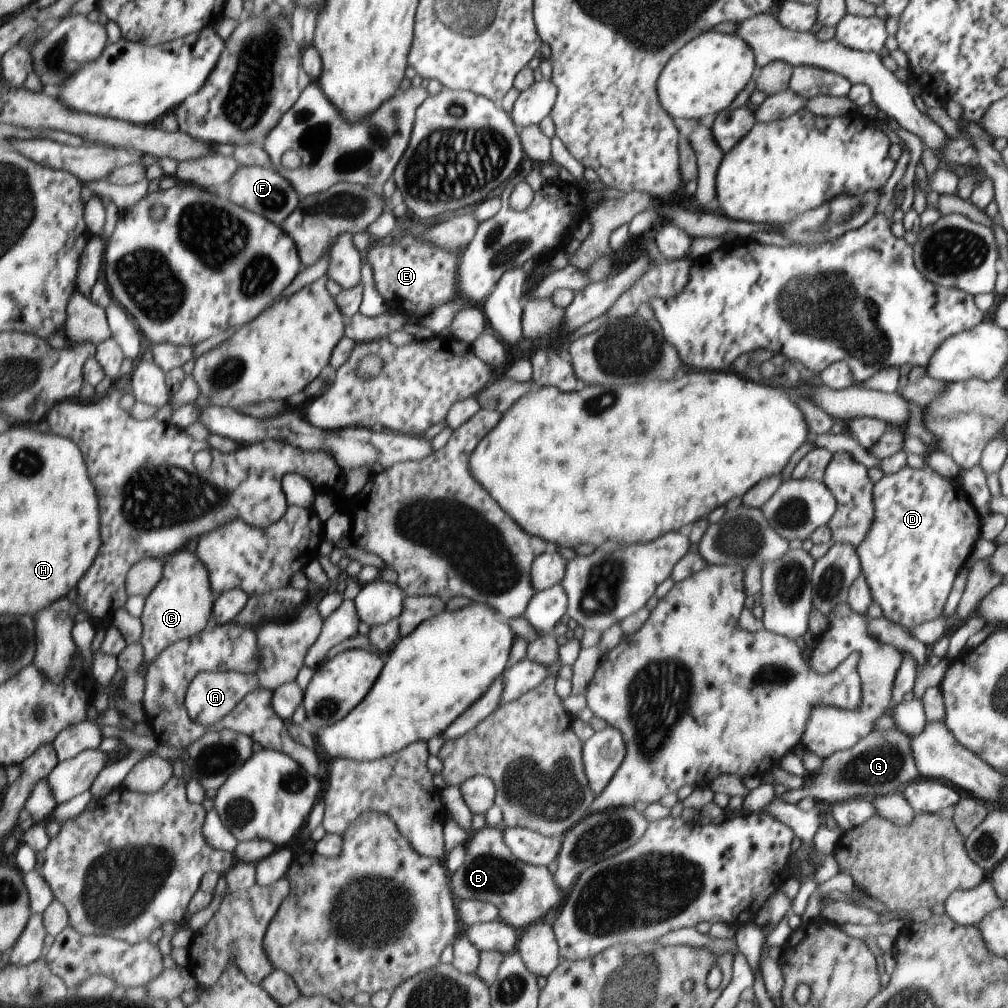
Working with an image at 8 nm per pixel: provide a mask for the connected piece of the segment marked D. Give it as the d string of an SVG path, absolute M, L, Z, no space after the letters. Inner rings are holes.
M906 465L900 472L883 475L875 482L872 494L873 523L866 538L856 549L872 602L877 603L886 620L907 629L939 618L943 602L951 590L951 582L979 538L979 514L967 500L967 494L963 494L951 479L940 478L927 466L918 470Z

